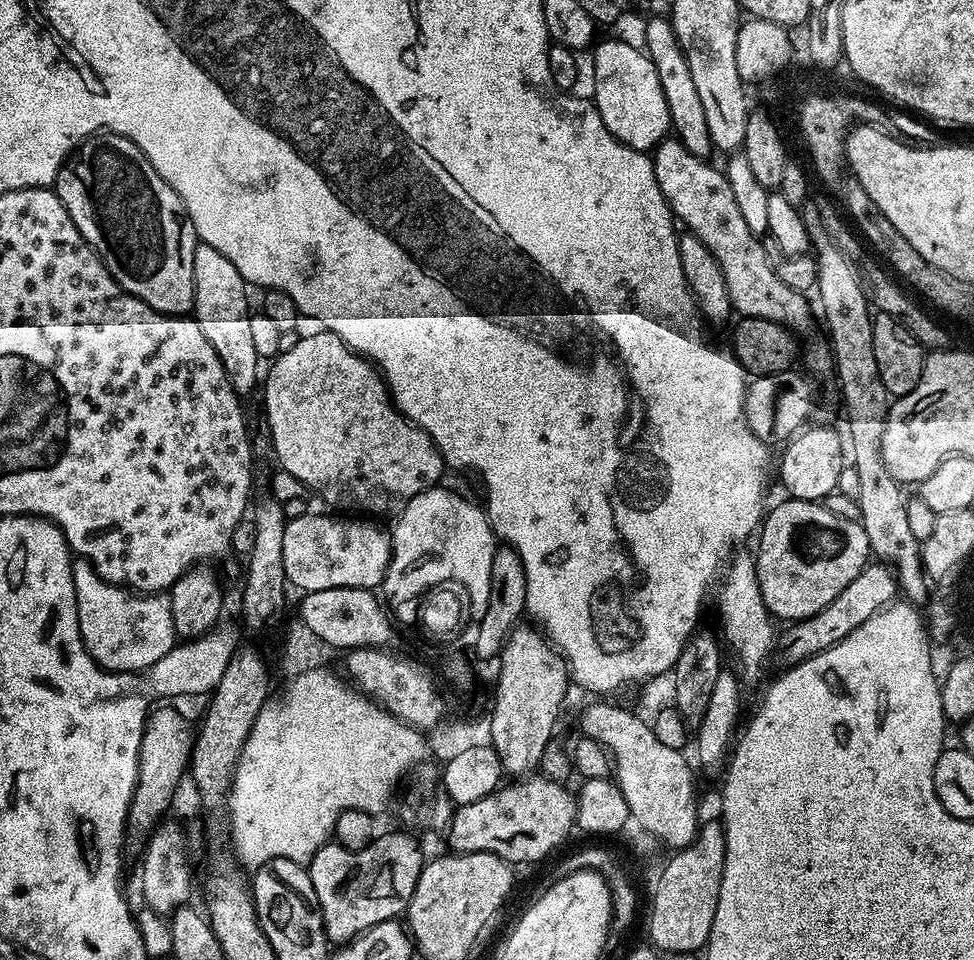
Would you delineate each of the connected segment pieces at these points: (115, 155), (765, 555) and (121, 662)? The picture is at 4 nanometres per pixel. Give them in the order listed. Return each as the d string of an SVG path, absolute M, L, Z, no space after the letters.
M97 132L89 136L65 160L56 176L54 191L70 214L82 238L100 256L106 270L124 291L146 302L163 316L183 316L194 308L194 250L198 243L196 227L188 217L182 198L150 166L146 154L130 138L117 132Z
M784 498L784 501L776 509L769 511L763 517L762 527L759 529L760 549L754 552L754 563L756 566L756 577L760 583L760 599L763 607L768 608L783 622L795 622L805 620L814 614L818 614L869 563L870 549L866 530L855 520L838 518L838 514L830 514L830 510L824 508L823 503L815 500L794 500Z
M75 557L72 561L72 577L78 606L80 637L83 638L88 653L105 671L135 673L147 671L154 662L175 647L178 637L174 630L173 611L167 593L139 594L102 580L94 570L93 564L88 559L80 557Z

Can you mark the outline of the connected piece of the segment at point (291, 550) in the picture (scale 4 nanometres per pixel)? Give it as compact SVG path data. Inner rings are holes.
M309 514L285 523L282 534L285 581L291 587L293 584L294 587L301 588L301 593L304 594L342 586L379 589L384 583L384 575L392 557L391 535L376 525L379 523L369 522L364 518L328 515L332 516Z

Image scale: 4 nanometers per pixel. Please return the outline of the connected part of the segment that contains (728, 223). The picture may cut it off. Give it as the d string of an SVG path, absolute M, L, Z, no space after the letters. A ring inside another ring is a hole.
M675 138L665 139L664 143L656 145L654 163L658 186L673 217L681 225L684 223L691 235L706 242L710 254L718 258L733 309L741 317L772 320L796 334L806 331L812 324L812 308L807 300L809 297L782 282L776 273L777 265L772 264L768 257L765 241L760 241L763 239L752 232L742 219L730 190L730 182L724 177L723 171L719 167L711 168L705 157L690 154L690 150L686 150L686 146Z

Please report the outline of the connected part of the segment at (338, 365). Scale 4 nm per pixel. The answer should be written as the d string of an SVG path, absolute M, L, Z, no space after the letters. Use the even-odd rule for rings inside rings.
M319 331L313 336L301 335L300 341L290 346L290 350L275 357L267 365L262 380L264 412L268 415L272 448L280 463L277 465L294 474L309 493L317 492L332 507L329 509L344 514L367 514L372 518L395 518L408 505L410 498L441 483L440 475L446 472L444 457L424 429L412 423L392 403L383 375L372 361L347 348L342 338L332 332Z

